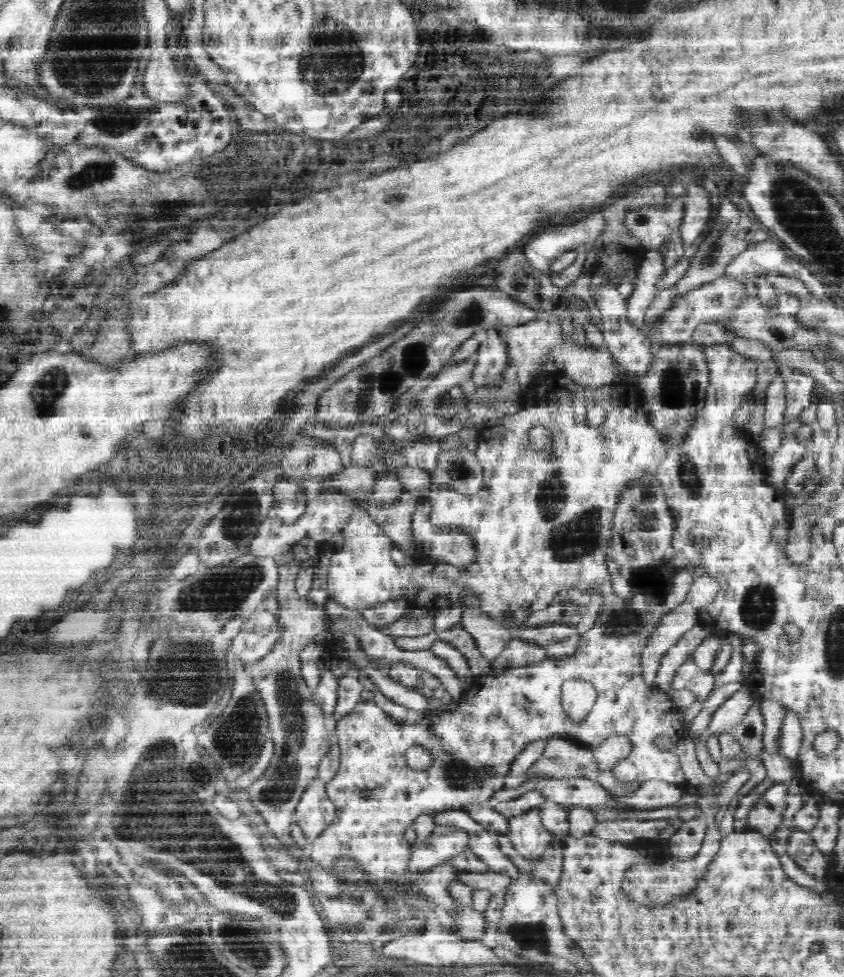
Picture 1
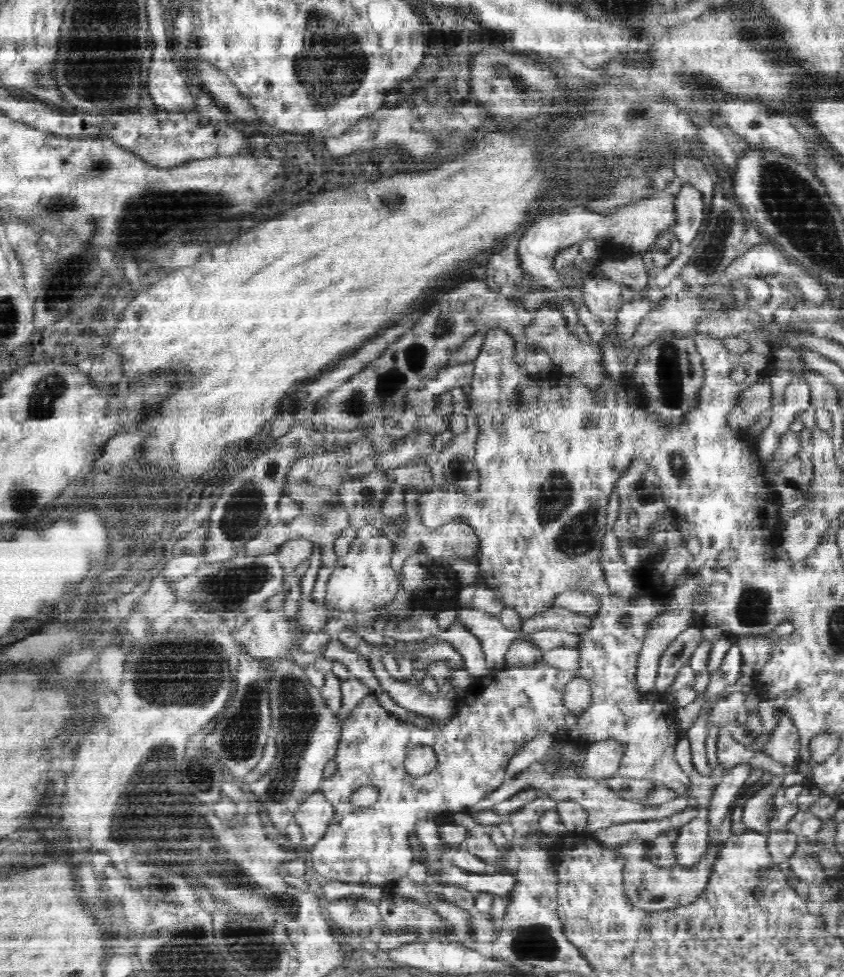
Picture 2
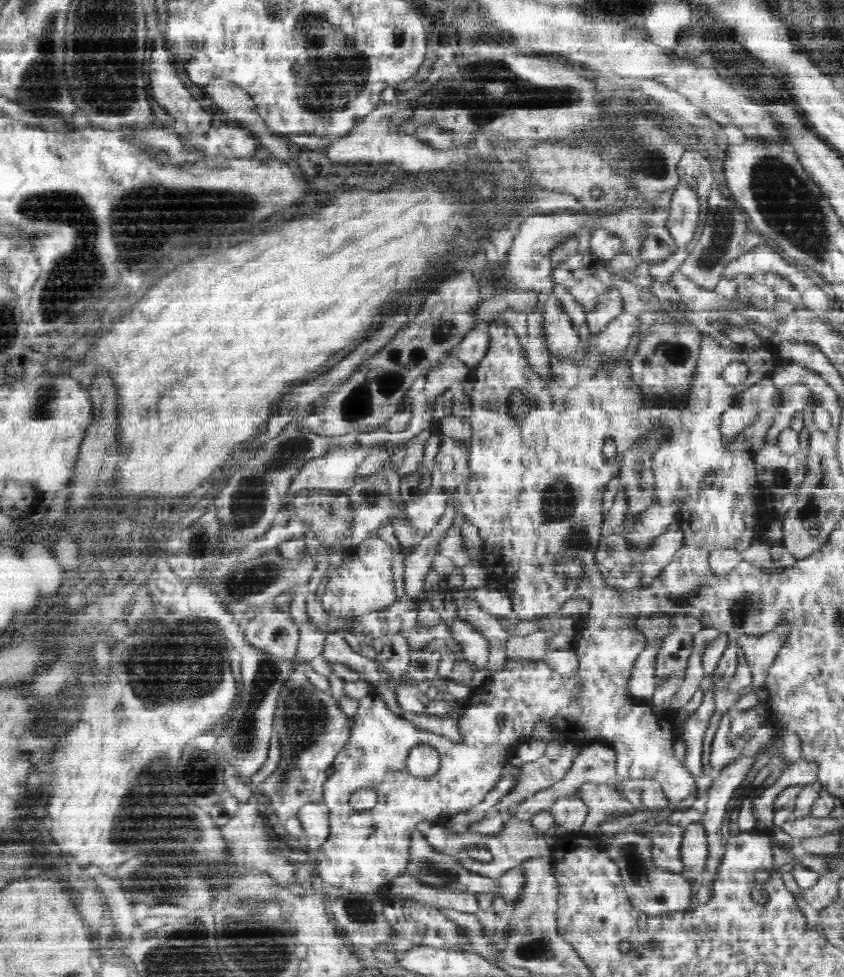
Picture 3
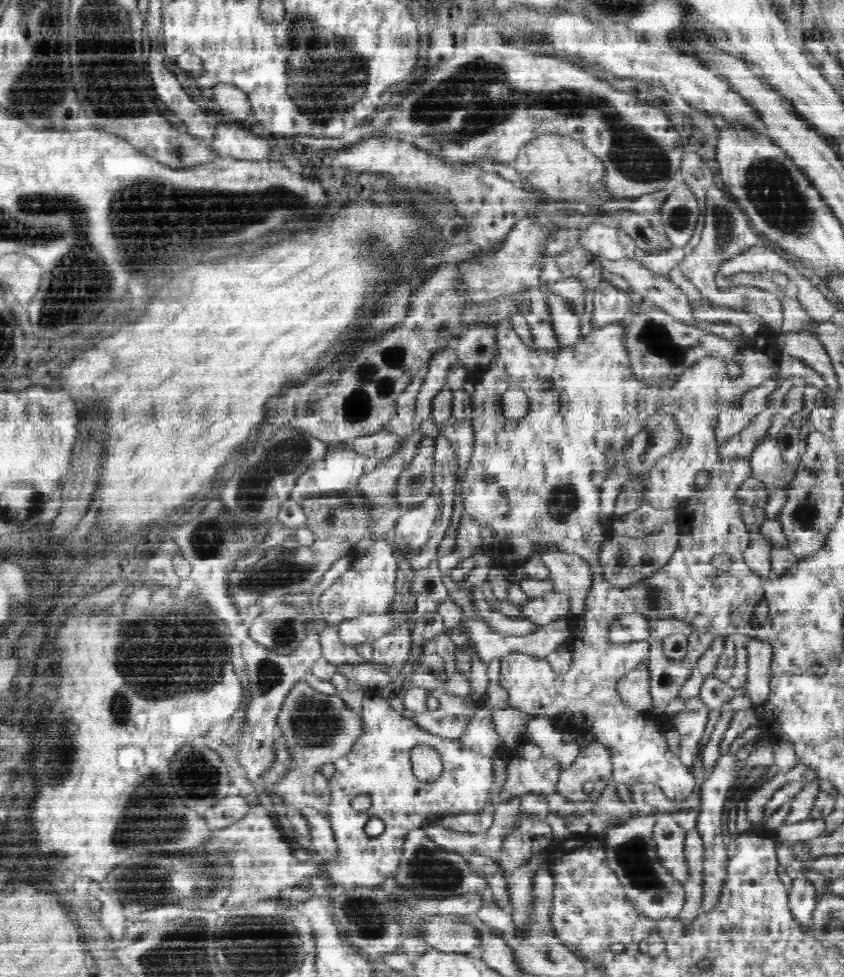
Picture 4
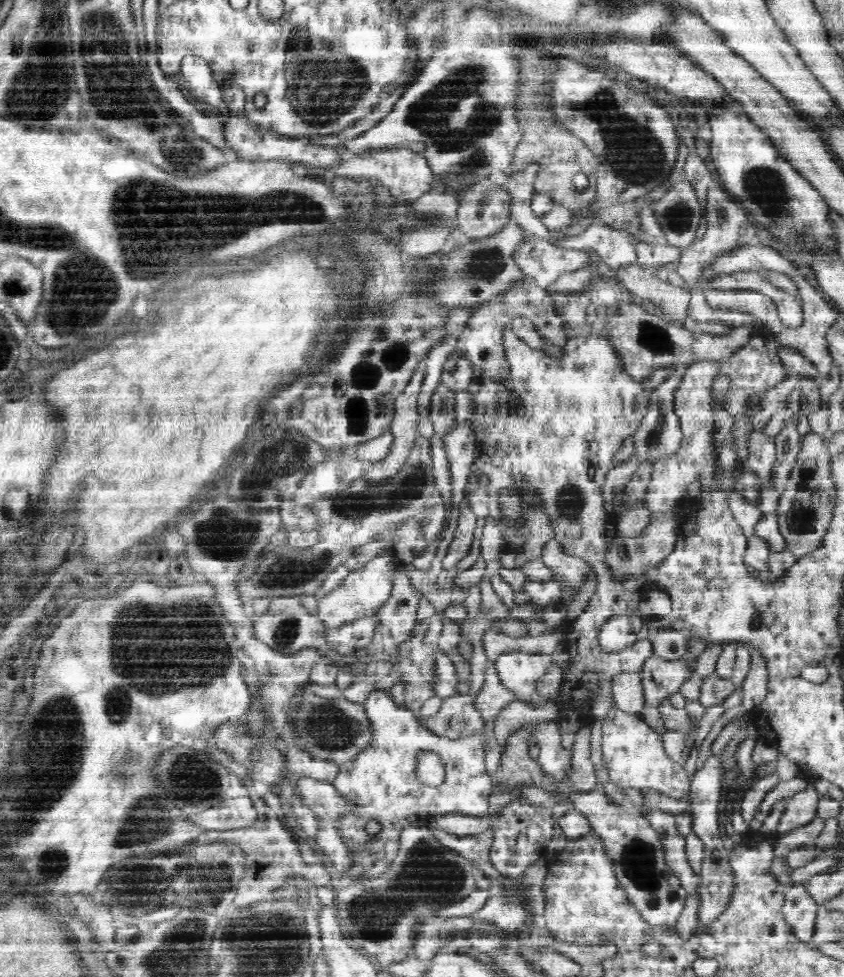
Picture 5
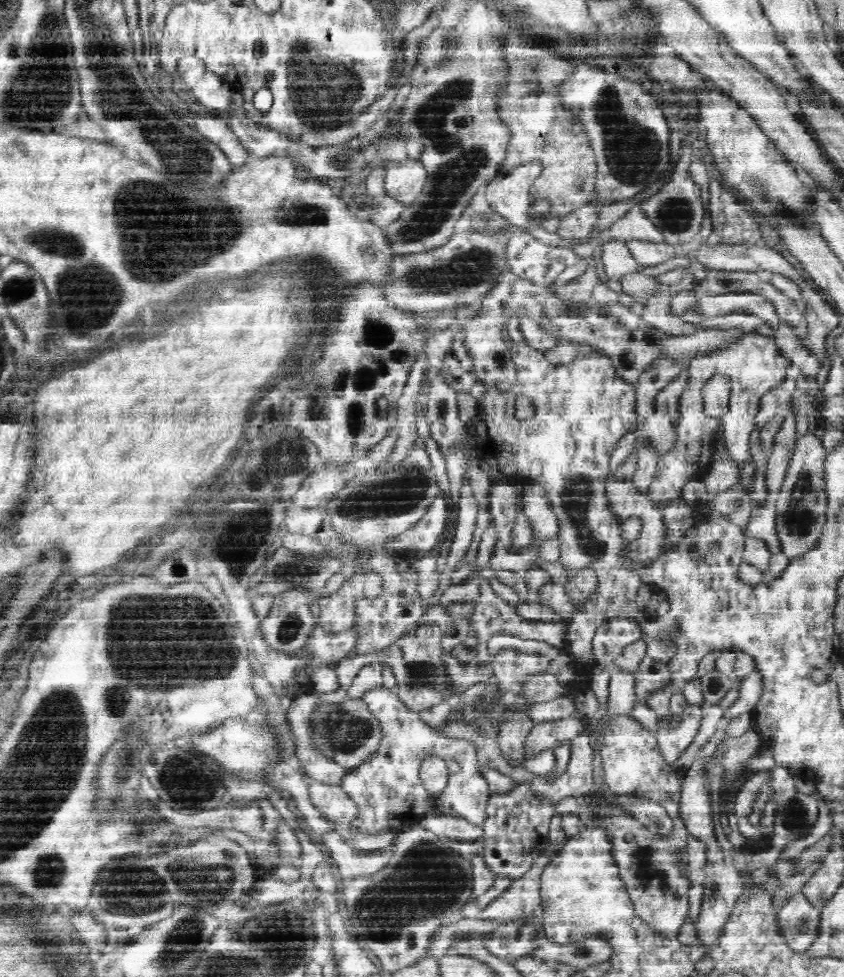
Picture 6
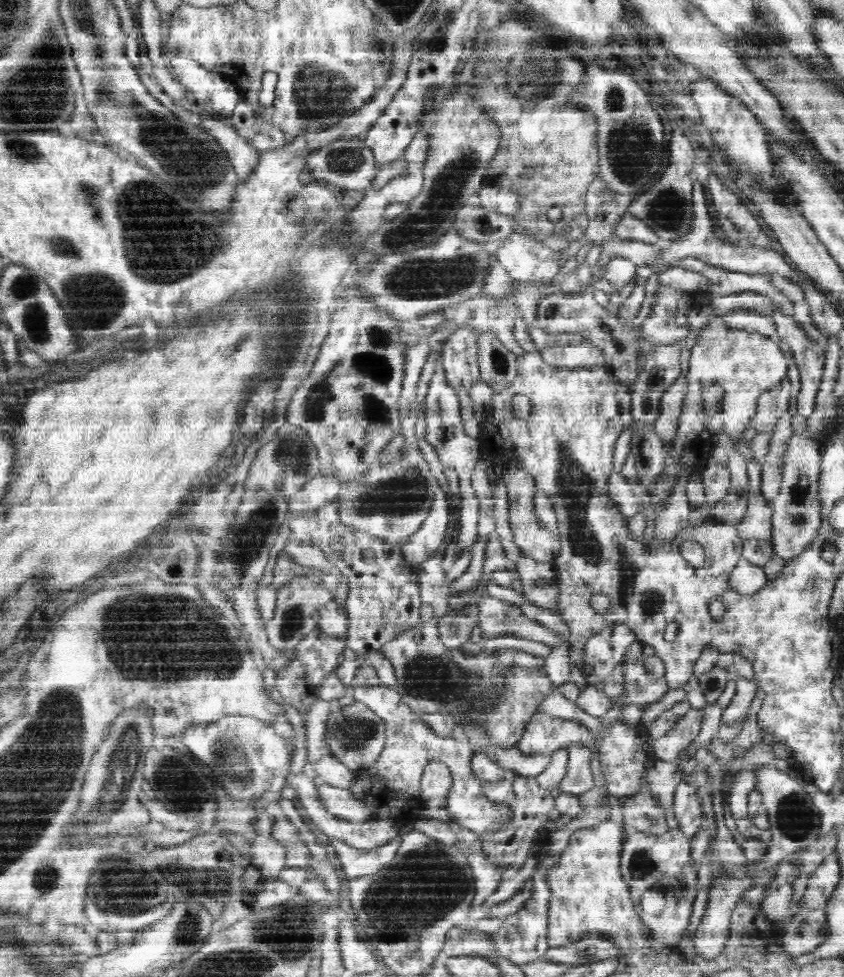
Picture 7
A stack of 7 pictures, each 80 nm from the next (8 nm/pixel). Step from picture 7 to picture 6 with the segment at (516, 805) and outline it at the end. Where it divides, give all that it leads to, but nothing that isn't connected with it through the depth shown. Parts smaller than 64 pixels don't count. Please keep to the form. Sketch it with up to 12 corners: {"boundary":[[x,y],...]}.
{"boundary":[[526,783],[491,796],[486,864],[520,878],[548,848],[555,811]]}

